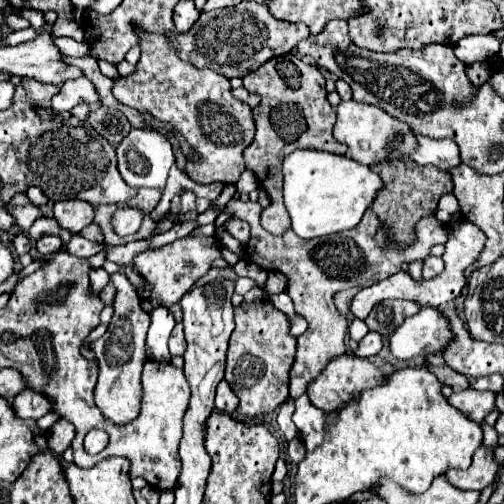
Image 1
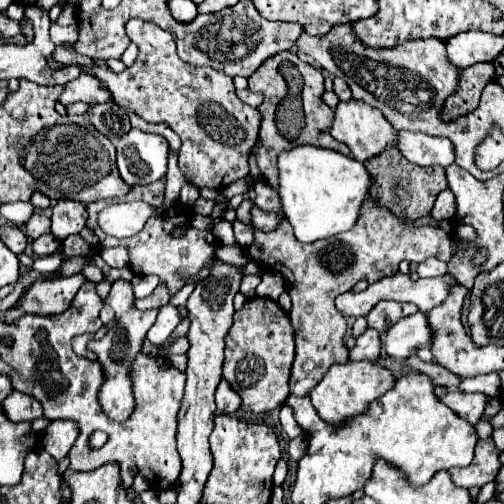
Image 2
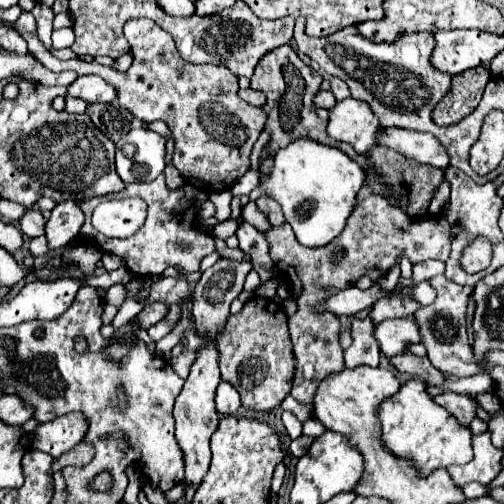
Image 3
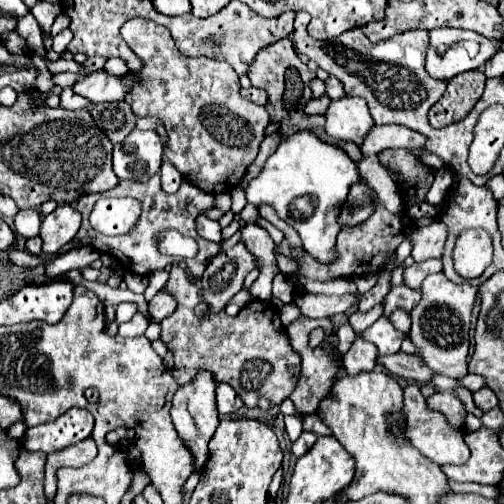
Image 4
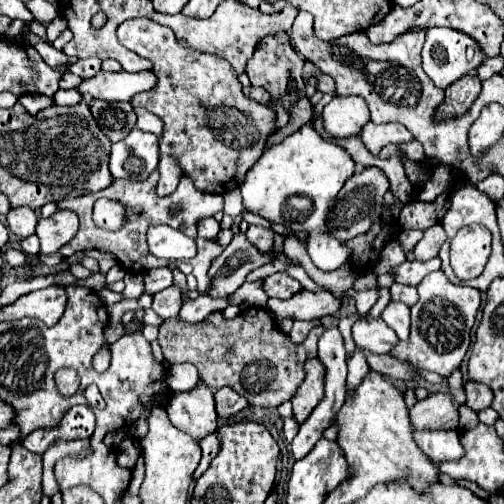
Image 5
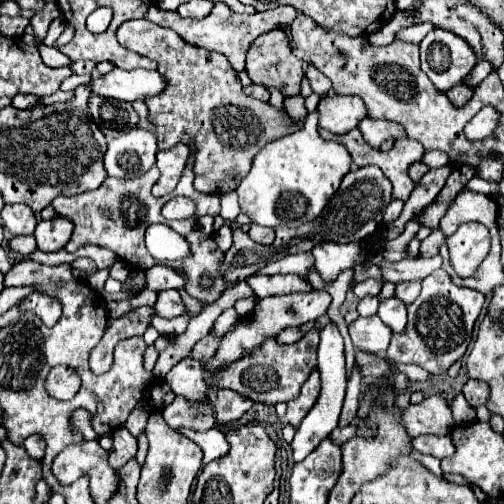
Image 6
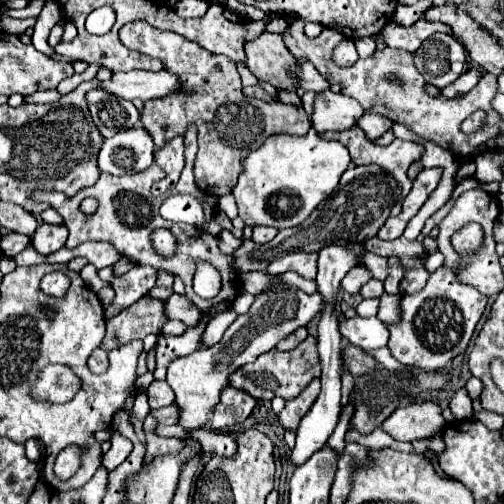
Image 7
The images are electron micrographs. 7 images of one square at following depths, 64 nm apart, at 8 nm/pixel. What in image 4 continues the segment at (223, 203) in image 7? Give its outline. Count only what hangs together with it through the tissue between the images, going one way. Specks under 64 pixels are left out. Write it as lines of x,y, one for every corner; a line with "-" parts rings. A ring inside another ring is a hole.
236,187
230,191
230,194
232,198
231,212
233,214
239,214
247,204
244,191

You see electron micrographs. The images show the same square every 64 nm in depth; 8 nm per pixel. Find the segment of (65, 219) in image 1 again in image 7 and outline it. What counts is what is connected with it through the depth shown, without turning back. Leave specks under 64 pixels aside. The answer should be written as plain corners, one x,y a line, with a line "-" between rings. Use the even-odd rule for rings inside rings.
40,224
38,230
32,236
32,244
38,254
48,256
56,250
60,250
66,244
68,238
68,228
66,226
50,226
50,224

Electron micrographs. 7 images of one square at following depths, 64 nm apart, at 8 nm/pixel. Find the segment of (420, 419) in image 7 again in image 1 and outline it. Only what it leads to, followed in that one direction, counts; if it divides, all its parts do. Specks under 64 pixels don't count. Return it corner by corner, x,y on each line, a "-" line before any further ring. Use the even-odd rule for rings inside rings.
462,390
462,392
454,392
448,402
458,408
468,420
480,424
484,420
484,416
494,408
494,392
478,392
478,390

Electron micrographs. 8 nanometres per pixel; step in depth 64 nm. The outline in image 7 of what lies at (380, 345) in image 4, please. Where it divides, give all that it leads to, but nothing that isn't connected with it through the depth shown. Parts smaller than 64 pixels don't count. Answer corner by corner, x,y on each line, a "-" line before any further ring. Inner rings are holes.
376,316
372,318
346,318
338,324
342,338
346,338
350,344
368,350
368,348
382,348
388,342
388,330
384,322
380,322

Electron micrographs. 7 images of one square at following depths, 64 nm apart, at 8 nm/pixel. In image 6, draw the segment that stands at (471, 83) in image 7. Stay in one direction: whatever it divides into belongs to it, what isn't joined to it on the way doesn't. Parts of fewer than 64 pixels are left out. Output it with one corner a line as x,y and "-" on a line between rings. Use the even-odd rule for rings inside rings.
478,62
478,64
472,68
470,76
464,78
464,84
466,84
468,88
476,88
490,72
492,72
492,66
488,66
488,62

